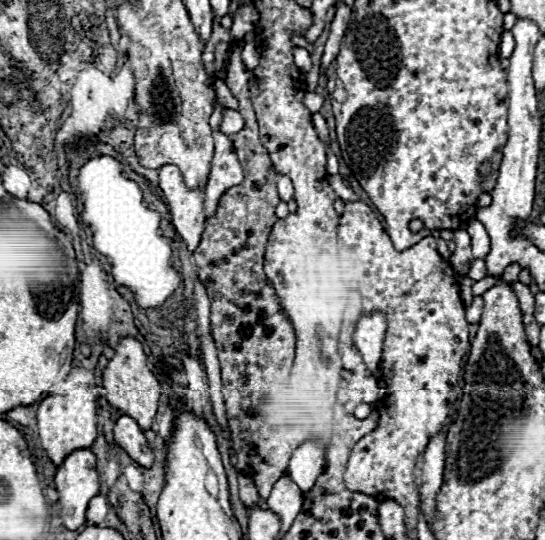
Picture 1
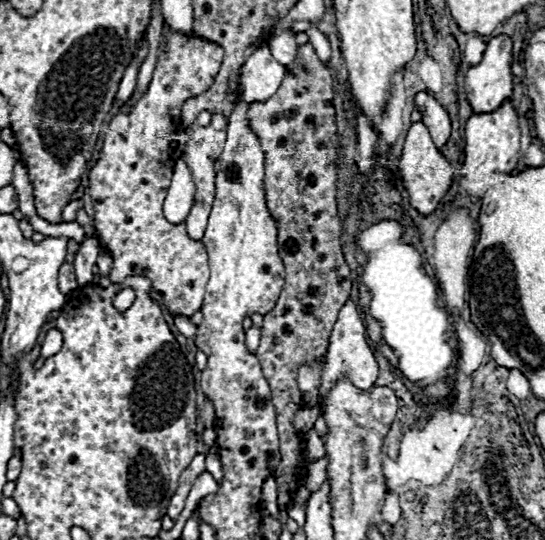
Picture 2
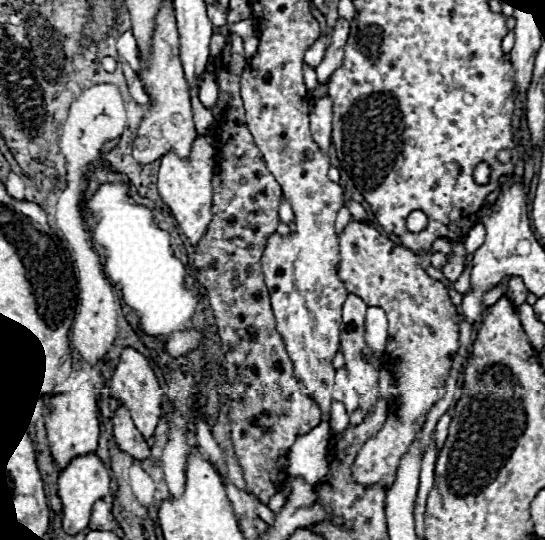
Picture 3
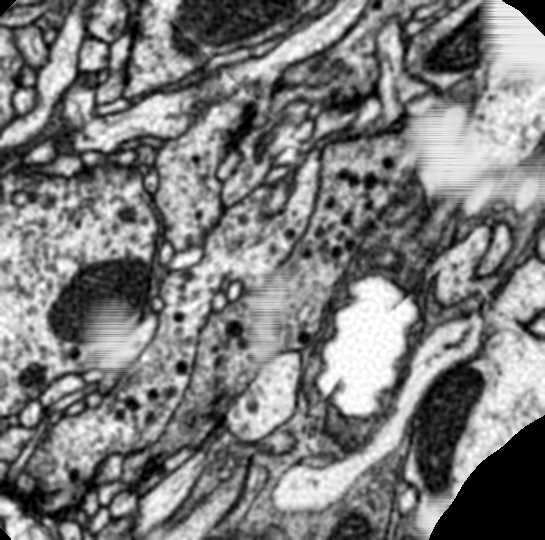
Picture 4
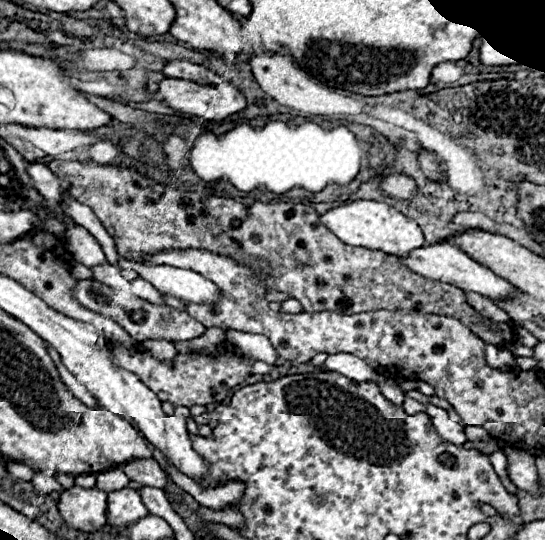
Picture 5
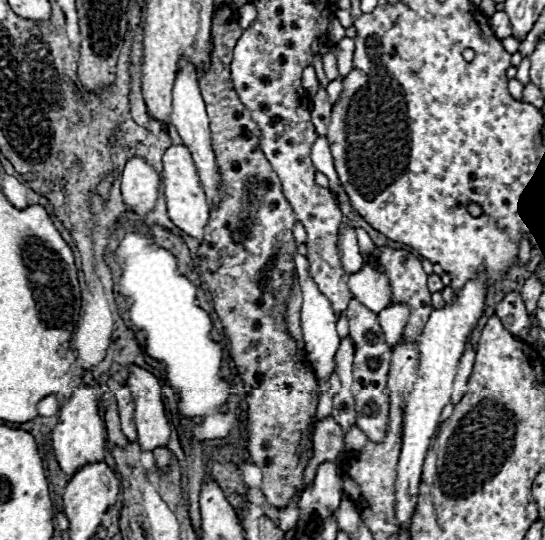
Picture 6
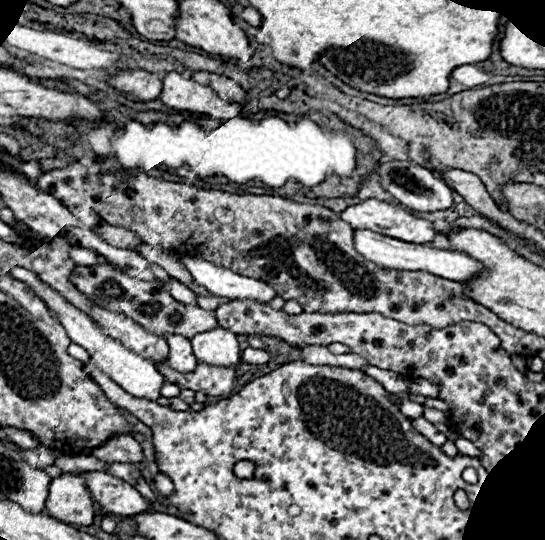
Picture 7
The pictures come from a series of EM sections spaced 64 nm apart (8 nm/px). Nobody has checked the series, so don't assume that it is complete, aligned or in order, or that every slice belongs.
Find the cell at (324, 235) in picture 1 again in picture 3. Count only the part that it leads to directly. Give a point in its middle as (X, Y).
(303, 271)

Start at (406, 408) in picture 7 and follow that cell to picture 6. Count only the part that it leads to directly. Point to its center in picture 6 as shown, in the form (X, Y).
(335, 89)

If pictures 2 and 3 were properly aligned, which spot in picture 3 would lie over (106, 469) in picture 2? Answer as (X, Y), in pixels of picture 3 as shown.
(415, 53)

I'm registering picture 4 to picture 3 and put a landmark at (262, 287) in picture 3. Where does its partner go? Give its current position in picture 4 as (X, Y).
(284, 273)

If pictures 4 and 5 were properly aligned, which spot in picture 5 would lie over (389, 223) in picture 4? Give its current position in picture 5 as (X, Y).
(171, 169)

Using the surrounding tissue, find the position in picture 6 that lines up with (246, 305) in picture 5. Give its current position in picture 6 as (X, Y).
(311, 269)

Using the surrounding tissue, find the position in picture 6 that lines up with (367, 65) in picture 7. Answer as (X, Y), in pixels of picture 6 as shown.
(56, 290)

